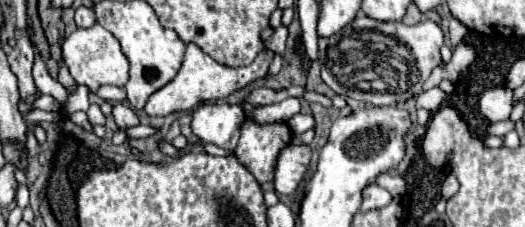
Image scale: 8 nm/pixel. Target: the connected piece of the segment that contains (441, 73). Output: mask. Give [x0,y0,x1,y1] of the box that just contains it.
[424,42,476,92]

